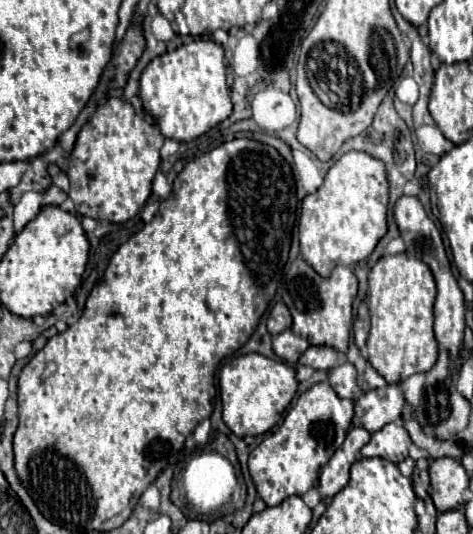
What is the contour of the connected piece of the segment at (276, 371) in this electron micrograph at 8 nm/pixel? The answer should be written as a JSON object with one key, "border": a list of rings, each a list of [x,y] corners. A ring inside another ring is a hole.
{"border":[[[247,353],[247,355],[239,355],[231,361],[227,361],[219,373],[219,391],[221,391],[221,403],[223,403],[223,421],[225,425],[237,435],[237,437],[245,437],[245,435],[261,435],[265,431],[269,431],[281,417],[281,413],[289,407],[291,399],[297,393],[297,377],[295,377],[295,369],[283,361],[277,359],[269,359],[261,353]]]}

